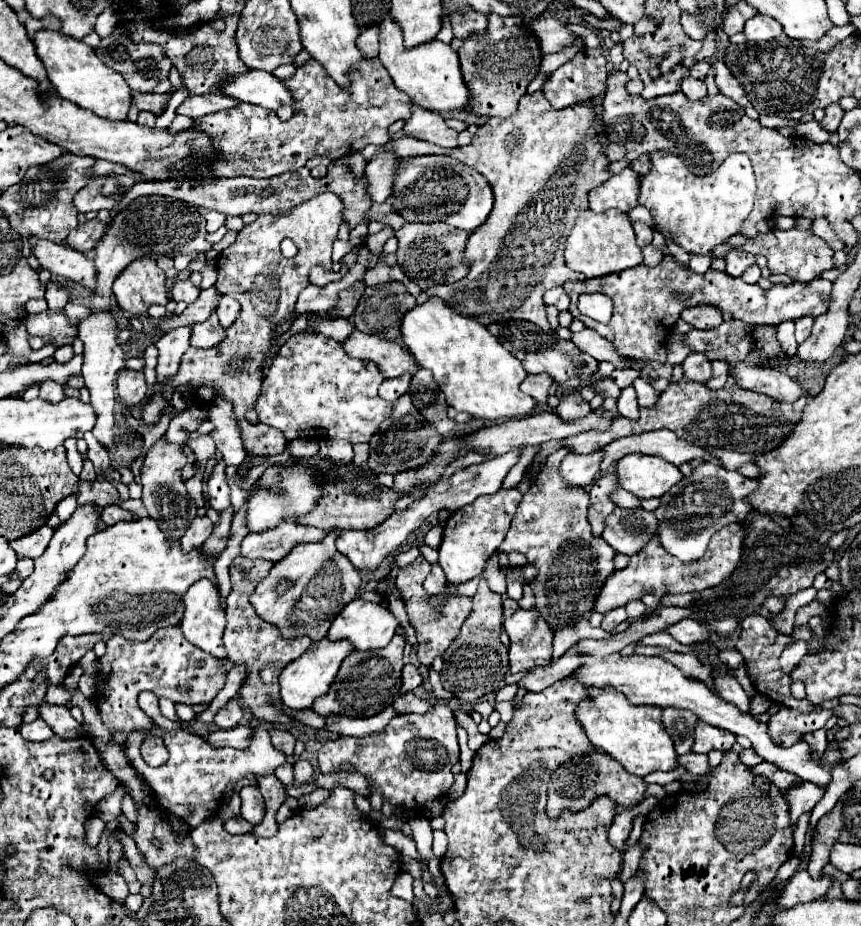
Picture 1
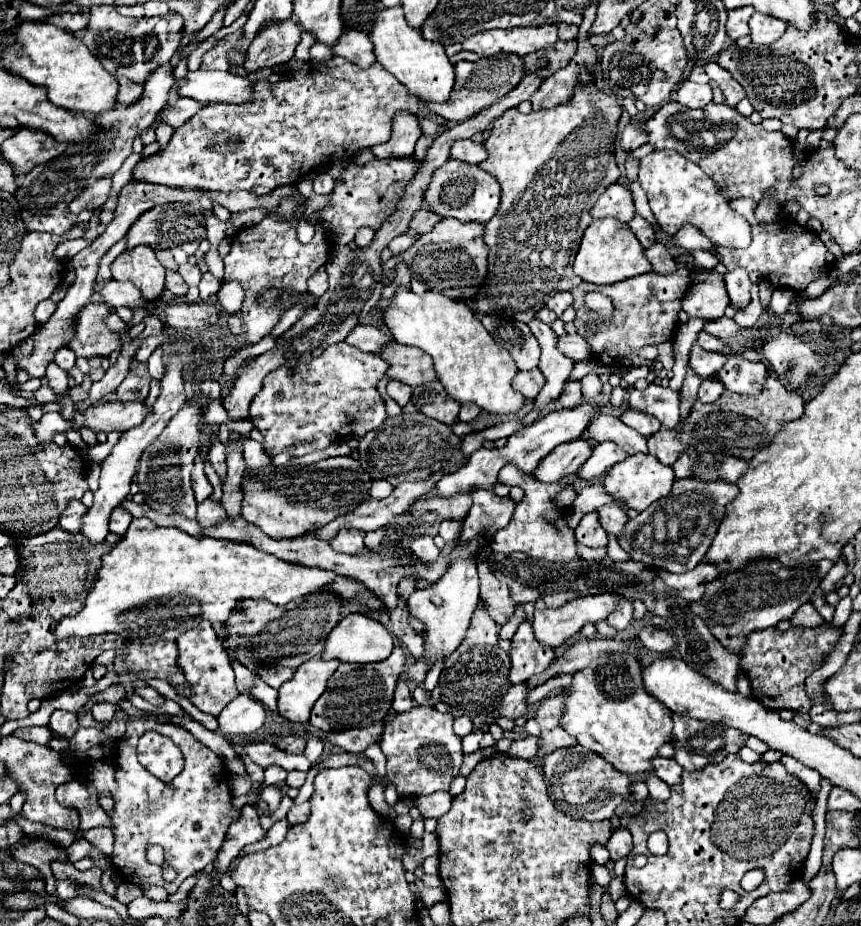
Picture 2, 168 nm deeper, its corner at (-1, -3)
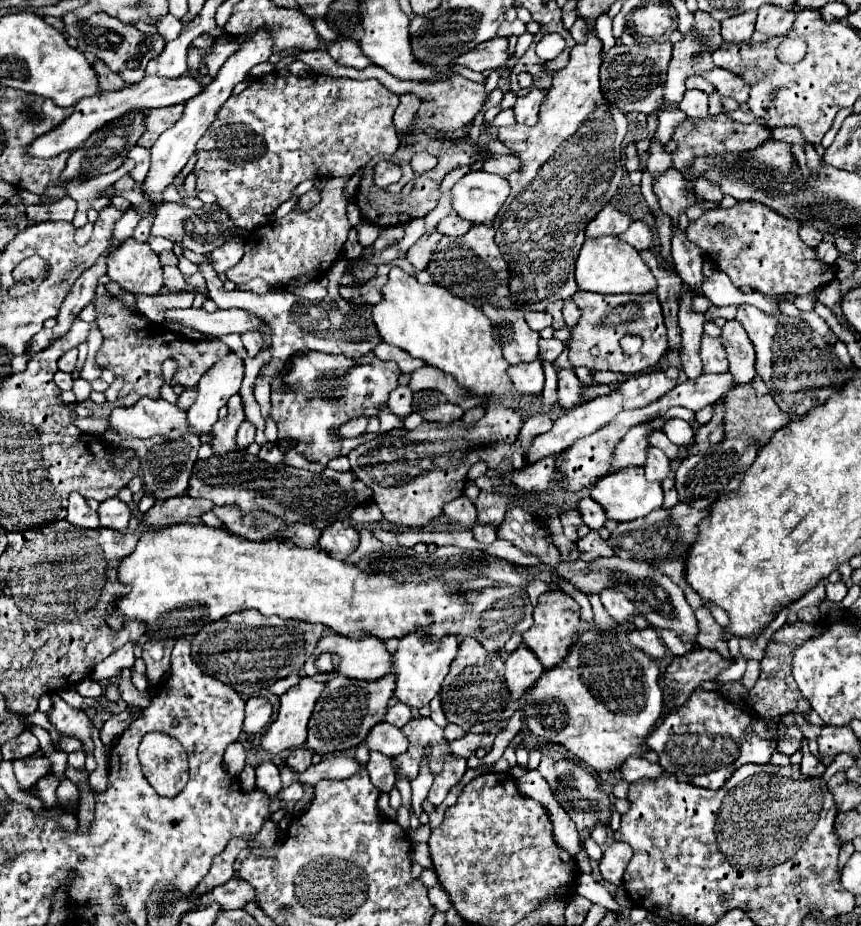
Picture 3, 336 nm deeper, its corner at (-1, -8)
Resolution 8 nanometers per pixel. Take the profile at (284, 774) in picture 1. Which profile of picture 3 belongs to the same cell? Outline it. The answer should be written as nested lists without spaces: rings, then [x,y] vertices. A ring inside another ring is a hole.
[[[263,762],[257,766],[257,788],[265,790],[267,794],[277,794],[281,788],[279,768],[273,762]]]

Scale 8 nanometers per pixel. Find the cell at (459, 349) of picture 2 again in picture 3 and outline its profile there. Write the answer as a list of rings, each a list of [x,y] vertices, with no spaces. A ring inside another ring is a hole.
[[[391,268],[389,282],[381,292],[385,298],[373,306],[373,322],[387,344],[397,346],[411,356],[419,356],[425,364],[451,374],[457,384],[473,396],[495,396],[497,400],[509,396],[509,362],[503,358],[501,346],[493,338],[491,322],[479,308],[449,294],[441,286],[421,286],[401,268]]]

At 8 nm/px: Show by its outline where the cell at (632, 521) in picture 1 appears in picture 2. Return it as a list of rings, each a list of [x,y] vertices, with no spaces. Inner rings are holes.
[[[607,503],[607,505],[599,507],[597,513],[599,513],[599,523],[603,525],[603,529],[605,529],[607,533],[619,535],[619,533],[623,531],[623,527],[625,527],[625,523],[627,523],[627,515],[625,515],[625,511],[623,511],[619,505]]]

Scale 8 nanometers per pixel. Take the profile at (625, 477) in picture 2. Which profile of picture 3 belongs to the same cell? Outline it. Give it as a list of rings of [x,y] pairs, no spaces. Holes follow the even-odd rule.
[[[631,466],[631,470],[621,470],[619,474],[607,474],[599,478],[591,492],[591,498],[607,510],[607,516],[611,520],[617,520],[617,522],[627,522],[633,518],[647,516],[651,510],[657,510],[663,506],[661,482],[649,482],[643,474],[643,468],[639,466]]]

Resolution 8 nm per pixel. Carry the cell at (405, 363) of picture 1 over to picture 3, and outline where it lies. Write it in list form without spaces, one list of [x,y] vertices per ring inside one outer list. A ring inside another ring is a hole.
[[[421,366],[415,372],[411,372],[409,388],[413,392],[417,392],[417,390],[439,390],[447,396],[449,402],[459,404],[463,410],[469,410],[471,406],[485,402],[483,398],[471,398],[469,394],[463,394],[463,390],[459,390],[455,378],[451,378],[451,374],[445,374],[443,370],[435,368],[435,366]]]

